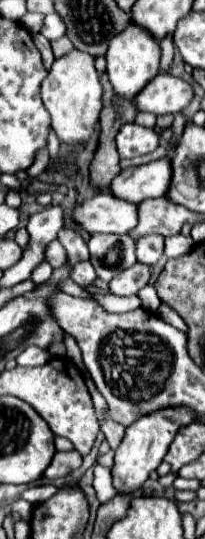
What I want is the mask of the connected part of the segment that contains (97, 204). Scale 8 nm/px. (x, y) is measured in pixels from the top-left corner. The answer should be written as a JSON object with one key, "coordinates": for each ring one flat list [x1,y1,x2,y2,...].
{"coordinates":[[110,191,98,193,74,211,74,219,88,233,130,233,136,227,136,203,124,203]]}

